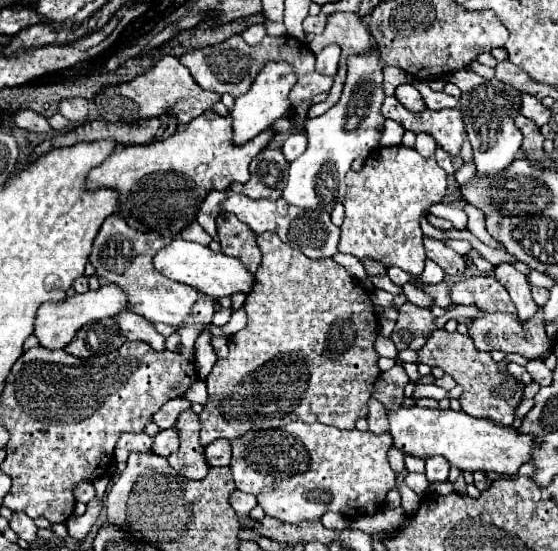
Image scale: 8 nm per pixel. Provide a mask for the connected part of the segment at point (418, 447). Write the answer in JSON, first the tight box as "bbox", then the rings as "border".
{"bbox":[388,405,534,475],"border":[[[414,405],[410,409],[400,407],[398,411],[388,411],[388,421],[390,435],[398,449],[424,459],[442,455],[450,461],[452,467],[458,467],[460,471],[494,471],[500,475],[516,475],[520,465],[530,463],[534,451],[534,439],[530,435],[490,419],[466,415],[464,411],[422,409]]]}

